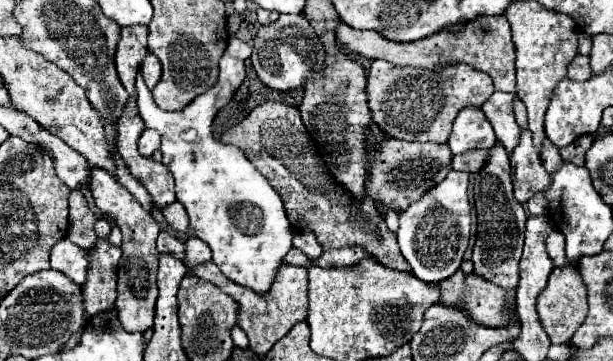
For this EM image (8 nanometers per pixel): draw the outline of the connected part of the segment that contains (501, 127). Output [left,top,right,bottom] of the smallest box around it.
[482,91,520,151]

